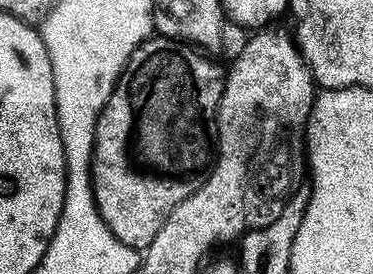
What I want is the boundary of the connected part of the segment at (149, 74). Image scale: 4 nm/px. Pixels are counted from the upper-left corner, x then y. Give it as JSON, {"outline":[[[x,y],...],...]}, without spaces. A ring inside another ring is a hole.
{"outline":[[[150,36],[131,55],[125,70],[107,99],[95,127],[93,144],[93,194],[99,215],[111,235],[127,247],[144,251],[155,239],[159,227],[209,177],[215,160],[217,108],[223,95],[226,70],[202,50],[173,41],[170,37]]]}

